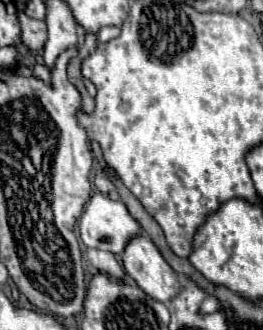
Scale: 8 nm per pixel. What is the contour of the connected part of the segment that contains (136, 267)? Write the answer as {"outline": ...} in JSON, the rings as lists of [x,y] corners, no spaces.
{"outline":[[[145,235],[133,237],[123,253],[125,271],[155,301],[167,303],[179,293],[177,273]]]}

